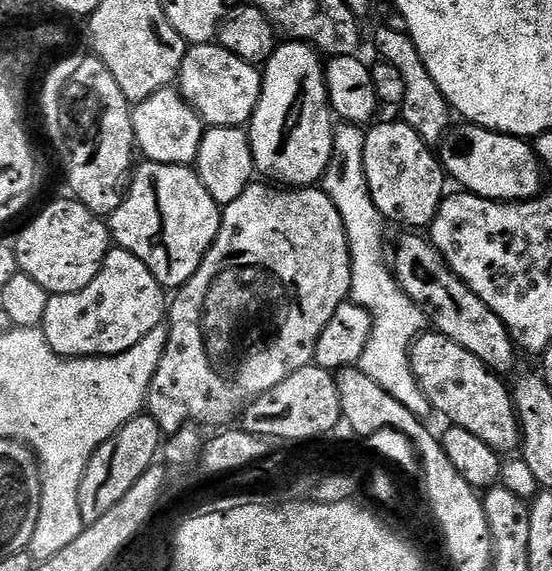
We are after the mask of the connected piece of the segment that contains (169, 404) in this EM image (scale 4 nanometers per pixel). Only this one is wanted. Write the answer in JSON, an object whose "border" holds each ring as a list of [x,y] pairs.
{"border":[[[260,182],[249,184],[243,190],[243,194],[239,194],[239,198],[235,198],[235,202],[224,205],[219,234],[215,238],[211,250],[203,258],[197,273],[182,288],[176,289],[174,296],[177,297],[174,300],[172,297],[171,303],[168,305],[167,350],[163,350],[159,370],[155,370],[155,378],[151,382],[147,397],[147,414],[151,418],[155,418],[162,433],[175,433],[189,421],[198,426],[204,426],[204,424],[232,425],[240,417],[245,405],[250,400],[254,400],[255,397],[271,390],[295,370],[307,368],[313,364],[315,346],[319,342],[319,334],[323,332],[323,326],[327,326],[327,322],[331,322],[331,314],[335,314],[335,310],[339,310],[339,306],[349,300],[351,254],[349,253],[343,218],[335,206],[335,202],[331,202],[329,195],[317,186],[290,187],[286,190],[281,186],[265,184],[260,184]]]}

